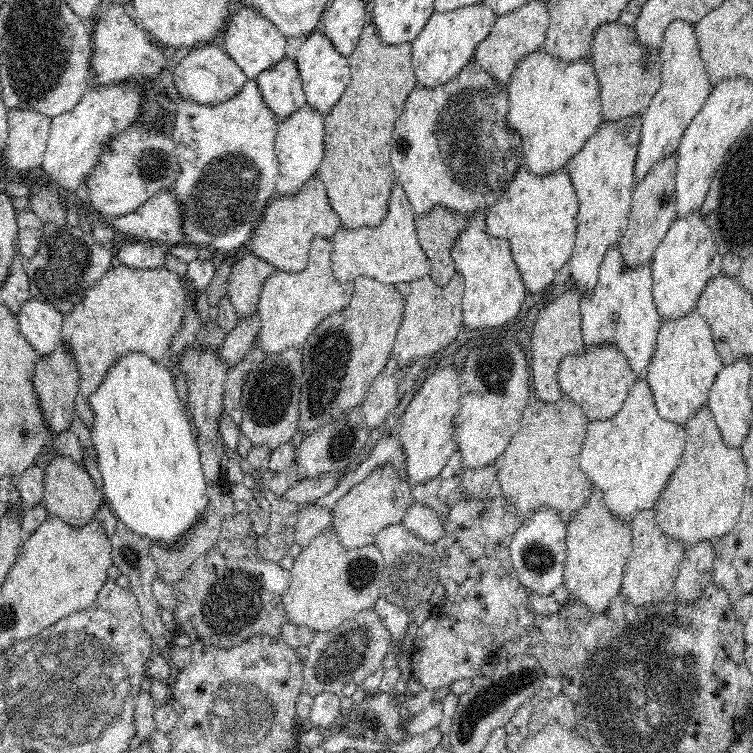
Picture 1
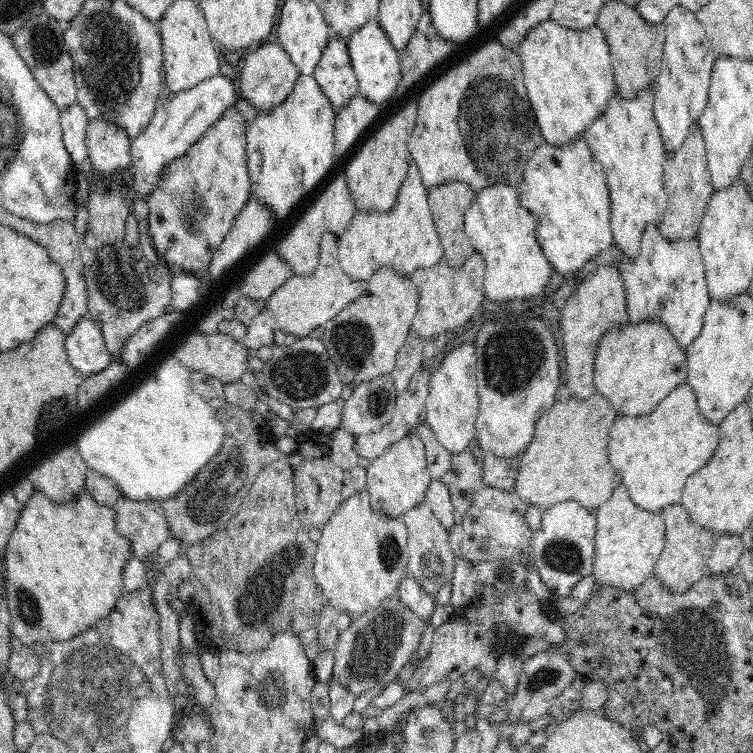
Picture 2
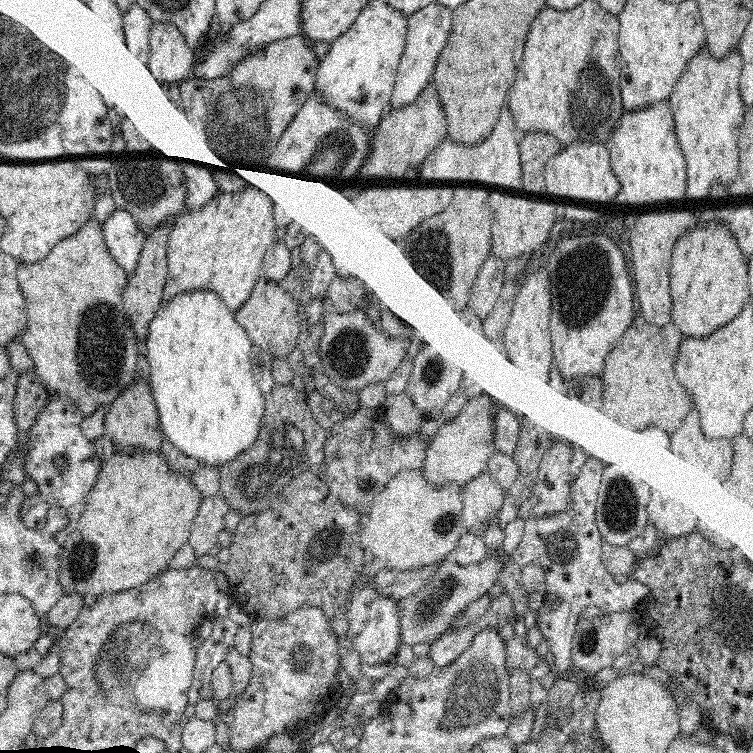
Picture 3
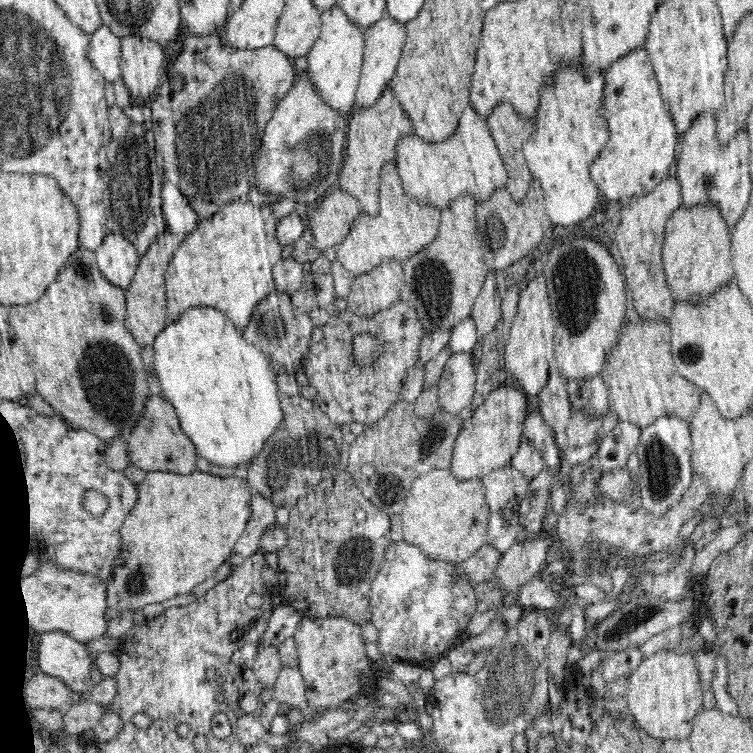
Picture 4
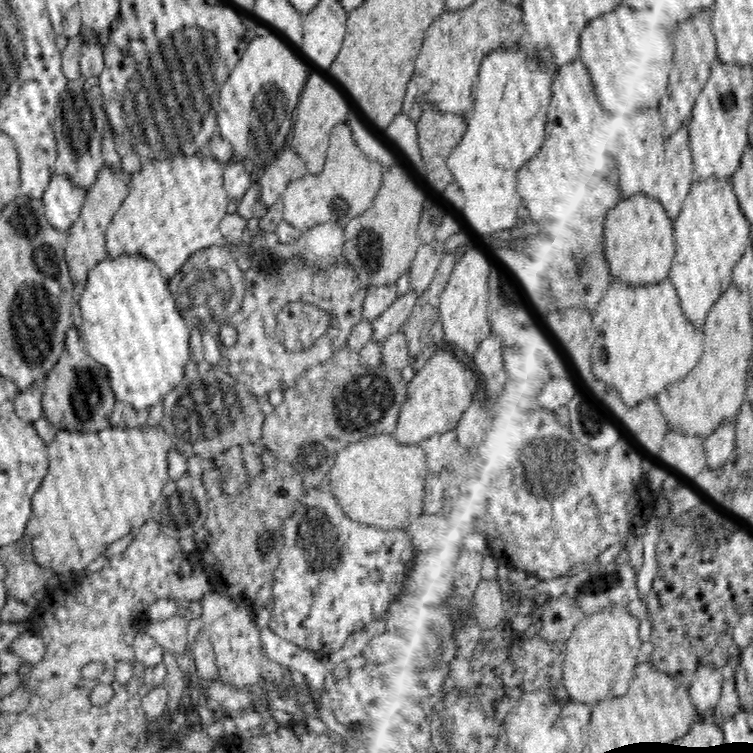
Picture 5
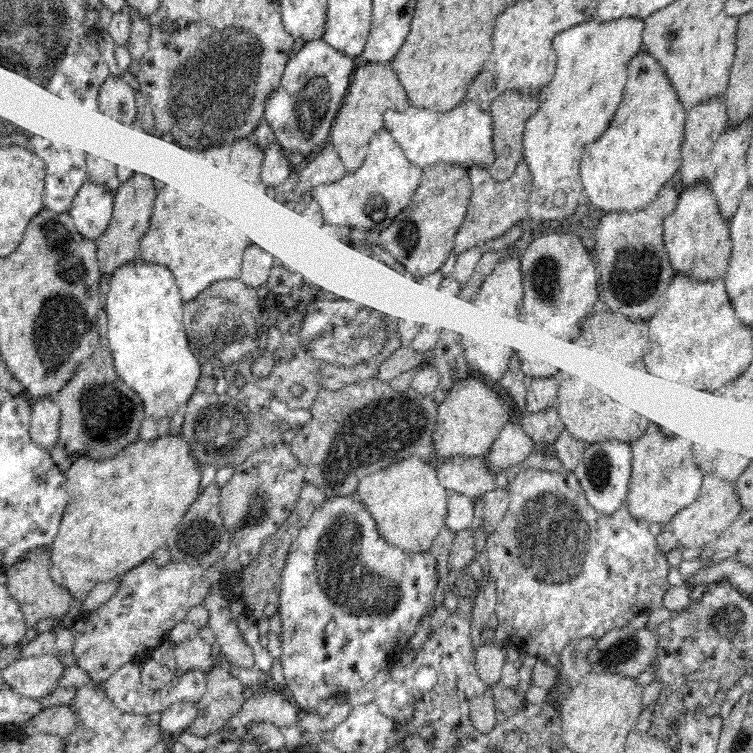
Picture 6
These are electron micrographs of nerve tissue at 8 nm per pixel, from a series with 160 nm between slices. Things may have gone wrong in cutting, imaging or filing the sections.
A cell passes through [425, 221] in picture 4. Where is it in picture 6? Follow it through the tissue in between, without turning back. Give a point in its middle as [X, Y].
[367, 200]

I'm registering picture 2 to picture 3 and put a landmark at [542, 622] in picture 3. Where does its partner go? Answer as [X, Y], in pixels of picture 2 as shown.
[490, 649]

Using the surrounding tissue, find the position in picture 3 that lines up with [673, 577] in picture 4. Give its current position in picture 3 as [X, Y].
[642, 588]

